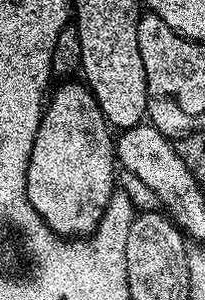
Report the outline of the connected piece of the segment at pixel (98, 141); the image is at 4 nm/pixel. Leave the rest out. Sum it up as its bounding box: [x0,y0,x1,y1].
[26,80,116,240]

